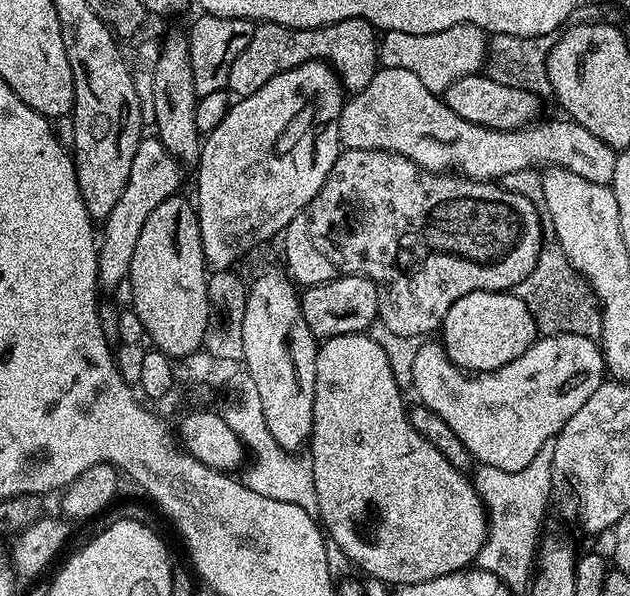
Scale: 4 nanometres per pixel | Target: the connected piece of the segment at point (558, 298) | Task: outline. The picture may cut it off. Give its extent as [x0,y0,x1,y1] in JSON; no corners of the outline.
[515,248,602,339]

